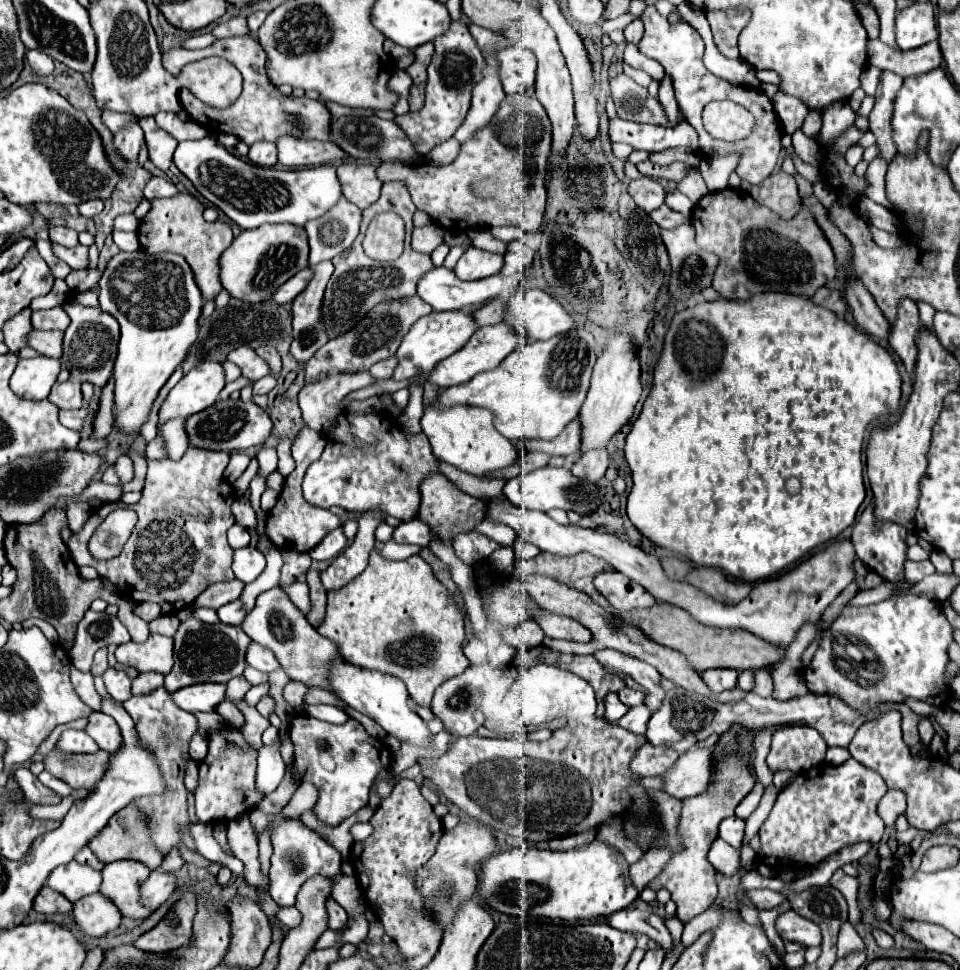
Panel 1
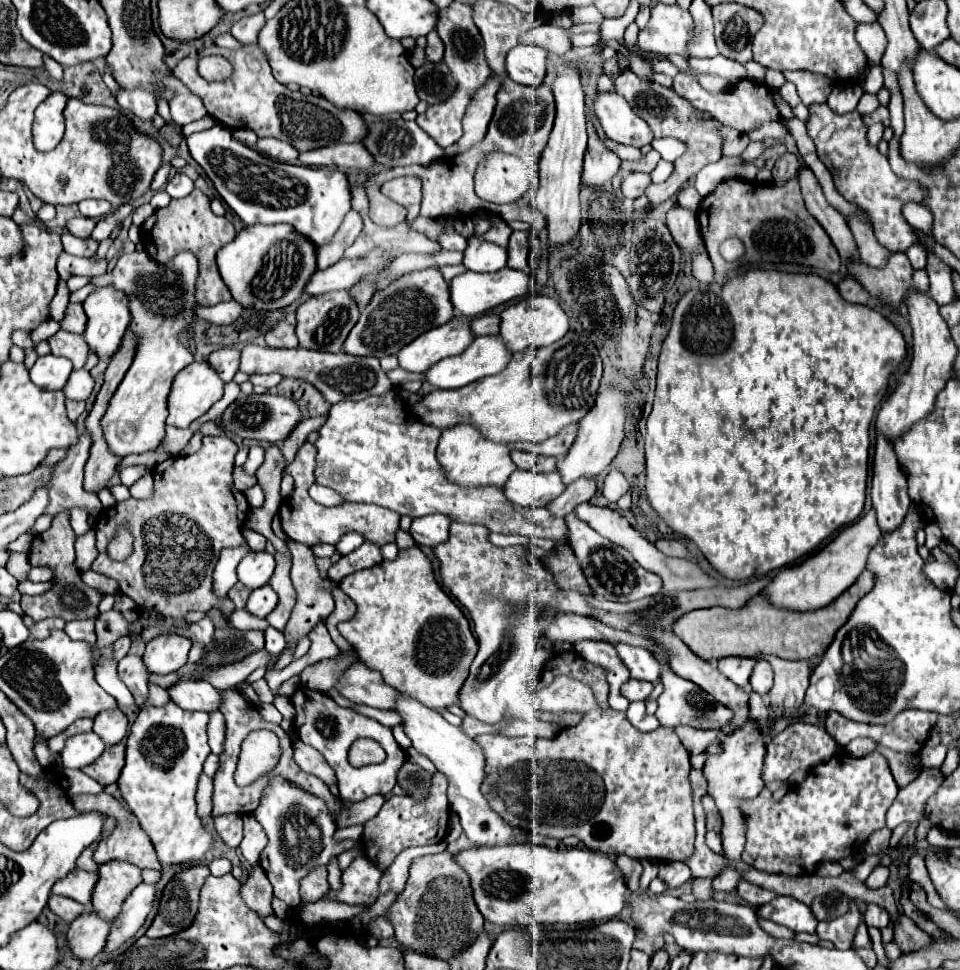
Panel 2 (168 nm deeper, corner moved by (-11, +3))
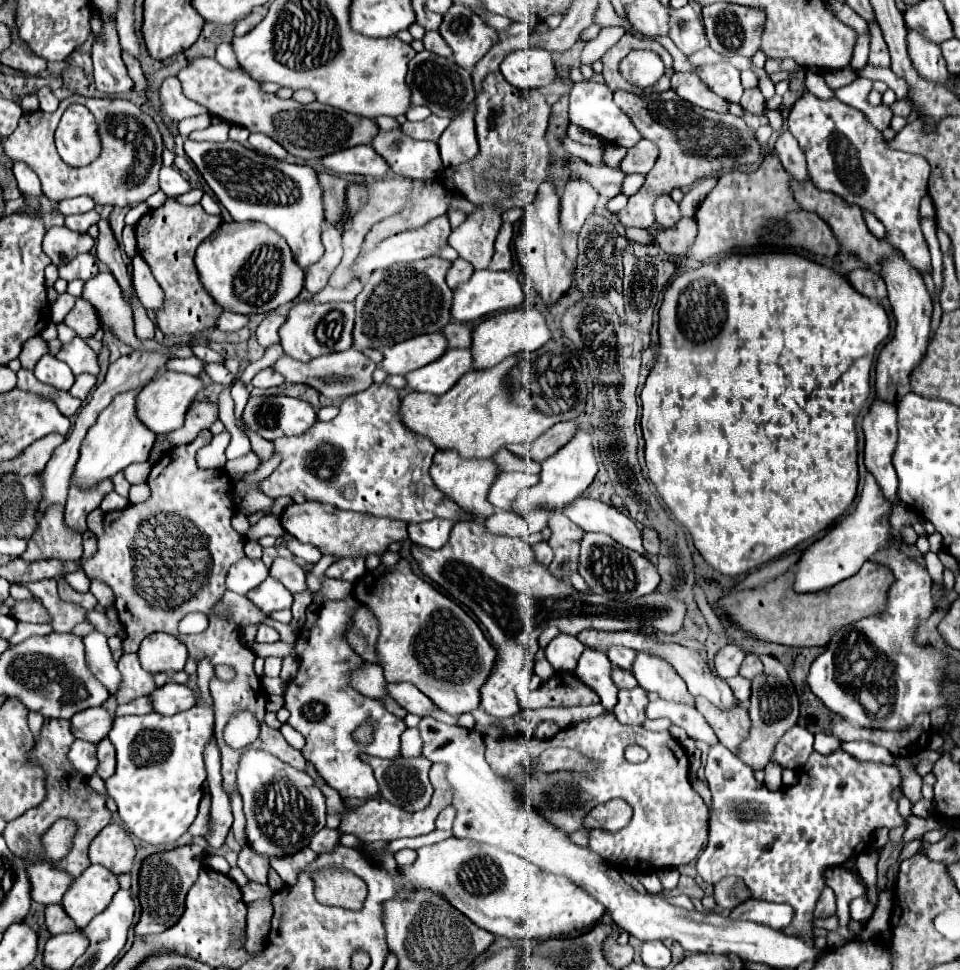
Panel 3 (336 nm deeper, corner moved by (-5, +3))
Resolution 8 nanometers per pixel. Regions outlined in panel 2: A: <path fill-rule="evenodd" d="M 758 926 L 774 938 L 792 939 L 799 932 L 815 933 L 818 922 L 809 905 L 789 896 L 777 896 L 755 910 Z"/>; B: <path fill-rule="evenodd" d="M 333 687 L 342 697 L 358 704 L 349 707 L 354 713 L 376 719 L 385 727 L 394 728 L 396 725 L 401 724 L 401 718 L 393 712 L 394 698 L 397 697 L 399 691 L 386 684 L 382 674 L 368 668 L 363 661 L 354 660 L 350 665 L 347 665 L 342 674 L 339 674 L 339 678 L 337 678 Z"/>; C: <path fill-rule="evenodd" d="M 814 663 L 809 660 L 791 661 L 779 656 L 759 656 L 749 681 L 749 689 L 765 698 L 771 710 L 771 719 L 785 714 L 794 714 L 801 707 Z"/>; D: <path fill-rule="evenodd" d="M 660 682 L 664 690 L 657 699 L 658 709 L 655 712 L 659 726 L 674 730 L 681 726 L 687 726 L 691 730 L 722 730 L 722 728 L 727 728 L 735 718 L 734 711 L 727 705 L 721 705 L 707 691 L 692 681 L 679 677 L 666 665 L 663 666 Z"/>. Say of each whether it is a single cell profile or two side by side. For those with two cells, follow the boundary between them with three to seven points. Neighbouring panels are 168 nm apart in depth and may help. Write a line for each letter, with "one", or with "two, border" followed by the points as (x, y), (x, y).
A: two, border (757, 916), (768, 918), (773, 922), (781, 924), (789, 928), (794, 934)
B: two, border (358, 704), (375, 708), (392, 710)
C: two, border (758, 659), (764, 659), (770, 665), (773, 672), (772, 685), (764, 695), (765, 697)
D: one

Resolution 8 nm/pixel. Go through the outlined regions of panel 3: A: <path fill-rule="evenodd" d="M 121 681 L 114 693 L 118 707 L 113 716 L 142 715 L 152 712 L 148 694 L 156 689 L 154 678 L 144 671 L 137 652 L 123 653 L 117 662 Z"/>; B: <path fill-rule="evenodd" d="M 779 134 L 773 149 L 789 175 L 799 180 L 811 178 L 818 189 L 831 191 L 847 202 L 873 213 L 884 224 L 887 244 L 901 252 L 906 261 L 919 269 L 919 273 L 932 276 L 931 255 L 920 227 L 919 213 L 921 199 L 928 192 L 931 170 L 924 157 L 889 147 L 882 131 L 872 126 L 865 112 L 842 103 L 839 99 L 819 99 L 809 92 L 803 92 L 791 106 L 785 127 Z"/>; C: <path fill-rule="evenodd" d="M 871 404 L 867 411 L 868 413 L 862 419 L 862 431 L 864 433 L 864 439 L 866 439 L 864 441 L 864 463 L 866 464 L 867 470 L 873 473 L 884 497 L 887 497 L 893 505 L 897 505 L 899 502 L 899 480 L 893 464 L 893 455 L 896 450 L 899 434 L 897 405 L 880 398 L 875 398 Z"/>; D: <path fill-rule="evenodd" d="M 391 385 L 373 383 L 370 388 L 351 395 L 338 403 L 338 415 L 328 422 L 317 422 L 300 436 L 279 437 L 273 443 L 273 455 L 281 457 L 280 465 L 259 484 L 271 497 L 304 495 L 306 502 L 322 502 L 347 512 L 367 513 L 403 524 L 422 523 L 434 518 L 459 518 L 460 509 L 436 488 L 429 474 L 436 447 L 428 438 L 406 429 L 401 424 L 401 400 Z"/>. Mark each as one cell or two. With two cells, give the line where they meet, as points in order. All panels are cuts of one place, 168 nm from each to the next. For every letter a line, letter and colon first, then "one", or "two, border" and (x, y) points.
A: two, border (146, 696), (138, 696), (128, 702), (118, 704)
B: two, border (785, 126), (803, 152), (809, 177)
C: one
D: one

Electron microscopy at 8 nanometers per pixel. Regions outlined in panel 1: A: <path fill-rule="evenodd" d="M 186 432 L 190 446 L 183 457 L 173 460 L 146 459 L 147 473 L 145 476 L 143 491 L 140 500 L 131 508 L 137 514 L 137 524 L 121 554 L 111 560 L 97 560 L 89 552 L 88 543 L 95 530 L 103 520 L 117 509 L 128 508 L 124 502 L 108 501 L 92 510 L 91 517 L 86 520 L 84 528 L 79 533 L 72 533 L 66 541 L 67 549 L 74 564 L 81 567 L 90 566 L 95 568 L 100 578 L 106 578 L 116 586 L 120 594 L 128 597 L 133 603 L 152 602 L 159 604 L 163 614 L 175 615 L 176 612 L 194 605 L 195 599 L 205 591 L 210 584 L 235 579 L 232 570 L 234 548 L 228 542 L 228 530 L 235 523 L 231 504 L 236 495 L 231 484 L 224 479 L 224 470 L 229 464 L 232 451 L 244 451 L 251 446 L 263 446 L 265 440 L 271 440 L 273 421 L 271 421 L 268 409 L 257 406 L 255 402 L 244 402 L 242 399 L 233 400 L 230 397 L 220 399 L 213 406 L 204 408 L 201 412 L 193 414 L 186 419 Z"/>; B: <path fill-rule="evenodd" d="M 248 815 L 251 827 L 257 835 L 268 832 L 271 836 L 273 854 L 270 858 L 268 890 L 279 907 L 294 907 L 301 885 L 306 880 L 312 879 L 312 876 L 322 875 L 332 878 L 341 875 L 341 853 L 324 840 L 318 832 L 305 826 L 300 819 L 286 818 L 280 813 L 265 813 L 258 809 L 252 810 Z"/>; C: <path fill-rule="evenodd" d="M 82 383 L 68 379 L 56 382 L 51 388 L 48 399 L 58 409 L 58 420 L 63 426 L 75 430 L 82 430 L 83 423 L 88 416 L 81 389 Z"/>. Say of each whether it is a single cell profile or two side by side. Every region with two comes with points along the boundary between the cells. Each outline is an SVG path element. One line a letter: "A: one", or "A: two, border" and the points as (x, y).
A: two, border (190, 445), (210, 450), (229, 453)
B: one
C: two, border (85, 406), (71, 408), (58, 409)

